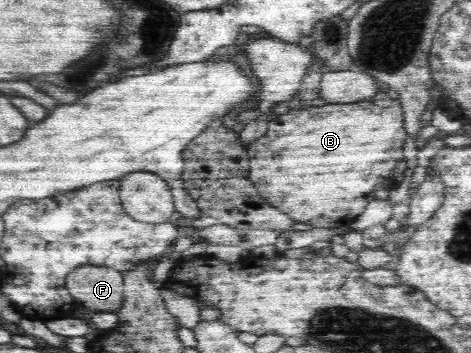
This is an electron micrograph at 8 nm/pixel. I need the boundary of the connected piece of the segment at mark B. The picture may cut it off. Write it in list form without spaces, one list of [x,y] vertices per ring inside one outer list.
[[[378,90],[374,97],[354,103],[289,110],[269,121],[266,135],[247,147],[247,178],[267,203],[286,212],[286,215],[298,223],[314,225],[314,228],[318,225],[330,228],[332,223],[351,221],[374,199],[374,185],[388,183],[392,169],[404,157],[404,139],[408,134],[402,123],[403,111],[399,100],[390,98],[382,90]]]

